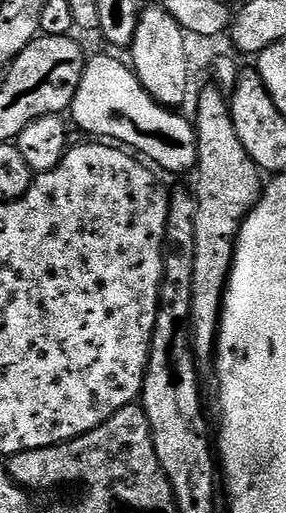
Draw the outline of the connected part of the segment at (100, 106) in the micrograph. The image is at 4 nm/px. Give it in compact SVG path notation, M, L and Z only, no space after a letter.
M90 56L71 106L72 113L74 123L83 132L94 133L97 136L94 138L108 139L128 147L158 170L166 169L169 173L196 170L197 131L194 122L190 118L188 121L187 118L180 117L177 114L180 112L174 111L170 106L160 105L143 88L140 79L126 62L124 65L113 57Z

